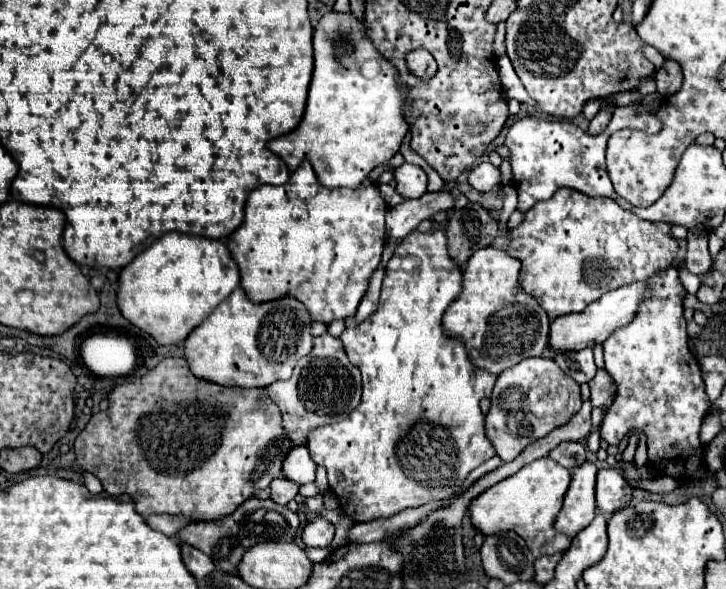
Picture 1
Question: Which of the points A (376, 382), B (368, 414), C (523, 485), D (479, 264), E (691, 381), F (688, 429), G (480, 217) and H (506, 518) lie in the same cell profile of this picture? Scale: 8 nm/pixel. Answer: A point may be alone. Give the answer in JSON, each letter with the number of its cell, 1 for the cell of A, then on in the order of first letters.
{"A":1,"B":1,"C":2,"D":3,"E":4,"F":4,"G":5,"H":2}

